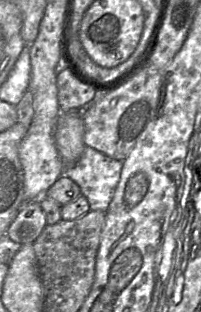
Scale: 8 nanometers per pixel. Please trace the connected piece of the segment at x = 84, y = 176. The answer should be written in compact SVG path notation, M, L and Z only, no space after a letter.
M85 145L77 163L65 168L63 175L72 179L88 200L90 210L106 213L120 179L122 161Z

